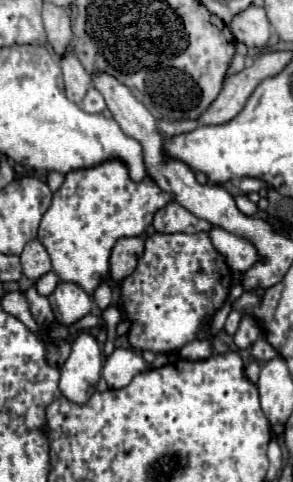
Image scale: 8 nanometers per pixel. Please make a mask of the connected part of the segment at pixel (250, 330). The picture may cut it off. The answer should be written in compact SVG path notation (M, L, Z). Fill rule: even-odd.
M242 317L242 323L234 335L234 345L238 349L248 349L252 347L252 343L260 337L260 329L256 325L256 321L252 321L250 317Z

